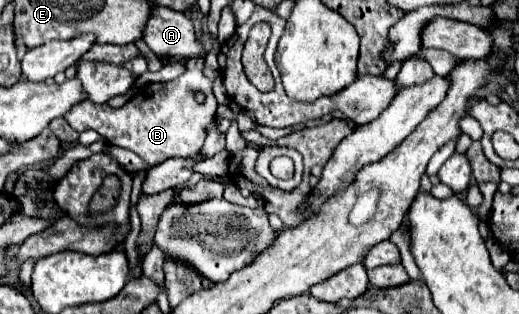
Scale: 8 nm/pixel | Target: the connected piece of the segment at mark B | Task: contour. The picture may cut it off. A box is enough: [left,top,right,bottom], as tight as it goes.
[65,58,218,166]

